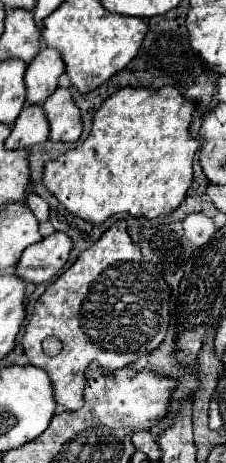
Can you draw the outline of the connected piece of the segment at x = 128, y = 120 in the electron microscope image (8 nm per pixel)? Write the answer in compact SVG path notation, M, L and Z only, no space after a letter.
M124 87L108 97L94 115L92 133L78 147L62 153L58 159L48 161L44 167L44 185L56 195L56 199L76 217L94 225L104 223L118 213L130 213L132 217L158 217L172 213L192 183L192 159L198 149L198 141L190 135L192 103L188 103L176 87L160 87L156 91Z

